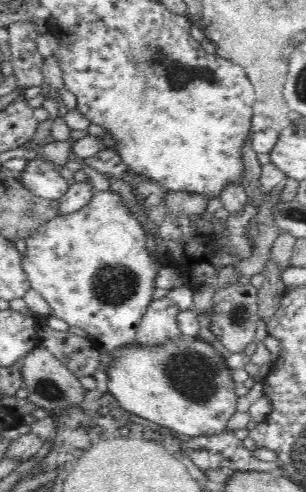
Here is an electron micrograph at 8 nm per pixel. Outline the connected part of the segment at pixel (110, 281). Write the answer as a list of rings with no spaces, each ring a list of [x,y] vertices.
[[[96,190],[86,207],[45,222],[26,240],[21,265],[31,288],[45,298],[52,316],[85,330],[88,339],[99,349],[100,366],[92,377],[102,392],[107,390],[107,368],[111,360],[122,348],[135,343],[135,332],[157,288],[154,280],[158,276],[159,260],[152,257],[146,247],[146,232],[117,193]]]

